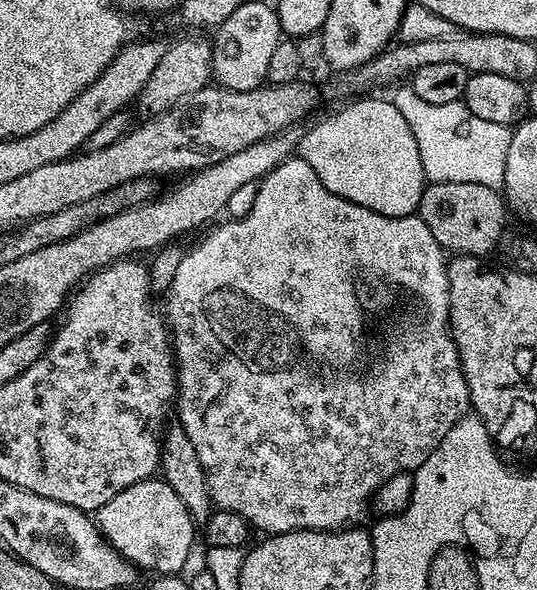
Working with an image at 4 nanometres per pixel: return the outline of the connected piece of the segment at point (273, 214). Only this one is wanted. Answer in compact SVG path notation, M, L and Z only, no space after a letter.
M291 158L285 160L280 166L276 166L268 175L262 177L256 191L258 193L255 194L250 209L239 220L226 220L223 224L215 223L209 229L211 232L191 252L189 249L183 255L180 267L176 270L176 278L172 278L170 291L164 297L164 303L166 303L164 319L170 330L178 377L177 419L184 426L188 438L192 438L192 446L196 446L196 454L200 454L200 466L206 475L210 499L219 509L232 510L236 514L240 514L240 518L244 518L251 529L258 531L259 528L262 534L295 532L296 530L316 530L317 532L341 530L347 526L357 525L361 521L358 519L365 514L366 504L368 508L374 493L378 491L380 485L388 482L388 478L392 478L397 472L414 473L428 458L428 454L432 454L432 450L436 450L436 446L440 446L444 434L448 434L448 430L452 430L454 423L471 411L468 382L464 378L464 370L454 340L450 337L450 303L448 302L448 276L446 274L448 260L444 255L444 249L436 242L436 238L432 238L432 230L428 230L428 226L424 226L424 222L419 216L416 214L385 216L376 214L376 210L356 206L356 202L348 202L348 198L340 198L336 194L332 194L332 190L328 190L328 186L324 186L324 182L320 182L320 178L316 178L316 170L312 170L312 166L308 166L308 162L304 162L300 158Z

